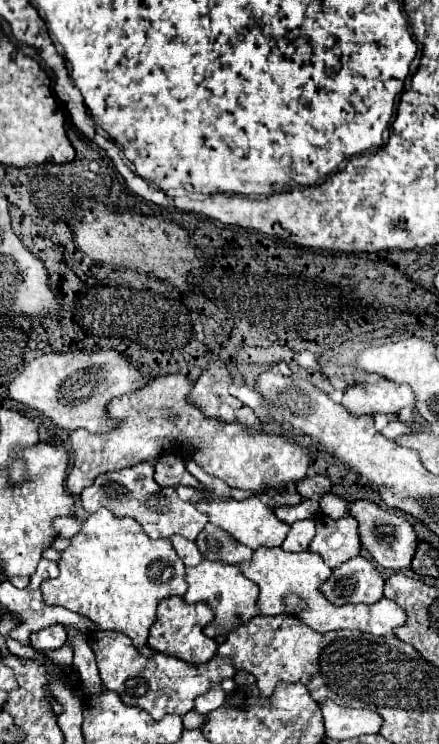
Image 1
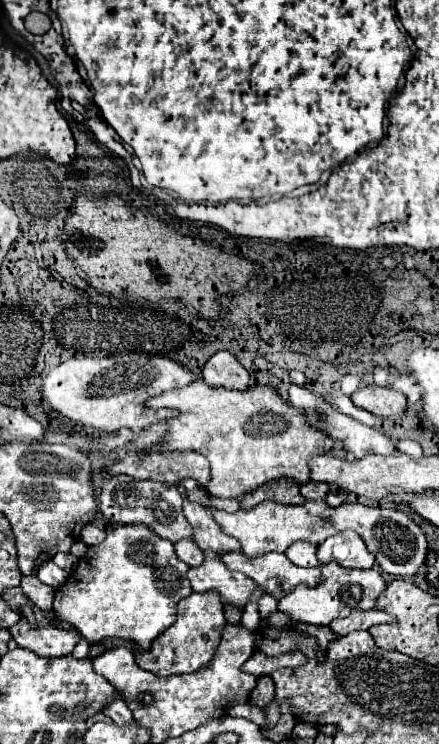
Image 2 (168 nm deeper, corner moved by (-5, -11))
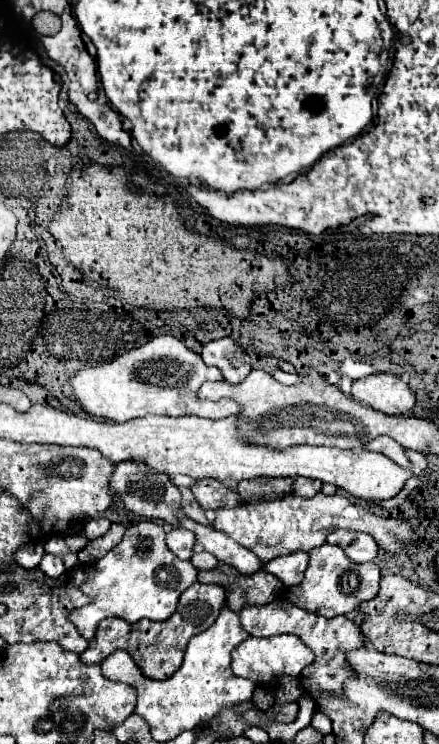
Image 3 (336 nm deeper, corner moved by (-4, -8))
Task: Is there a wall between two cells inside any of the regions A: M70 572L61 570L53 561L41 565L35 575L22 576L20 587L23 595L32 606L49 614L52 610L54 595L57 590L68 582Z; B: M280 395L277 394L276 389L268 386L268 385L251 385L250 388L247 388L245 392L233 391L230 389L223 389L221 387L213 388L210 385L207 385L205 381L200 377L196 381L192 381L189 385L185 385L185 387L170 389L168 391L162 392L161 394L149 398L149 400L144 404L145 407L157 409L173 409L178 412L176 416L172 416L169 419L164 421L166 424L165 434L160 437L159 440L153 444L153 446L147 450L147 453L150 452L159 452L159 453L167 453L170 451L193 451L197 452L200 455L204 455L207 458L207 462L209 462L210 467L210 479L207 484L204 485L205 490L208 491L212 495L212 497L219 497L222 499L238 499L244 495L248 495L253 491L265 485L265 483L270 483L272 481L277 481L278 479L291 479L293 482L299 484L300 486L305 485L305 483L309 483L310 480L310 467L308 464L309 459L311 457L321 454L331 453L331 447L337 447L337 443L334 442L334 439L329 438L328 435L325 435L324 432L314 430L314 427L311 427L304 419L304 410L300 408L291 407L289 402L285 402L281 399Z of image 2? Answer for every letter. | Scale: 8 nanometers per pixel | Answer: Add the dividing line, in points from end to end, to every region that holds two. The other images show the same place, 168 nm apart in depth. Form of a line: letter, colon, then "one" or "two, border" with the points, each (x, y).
A: two, border (36, 574), (43, 583), (51, 586), (56, 591)
B: one

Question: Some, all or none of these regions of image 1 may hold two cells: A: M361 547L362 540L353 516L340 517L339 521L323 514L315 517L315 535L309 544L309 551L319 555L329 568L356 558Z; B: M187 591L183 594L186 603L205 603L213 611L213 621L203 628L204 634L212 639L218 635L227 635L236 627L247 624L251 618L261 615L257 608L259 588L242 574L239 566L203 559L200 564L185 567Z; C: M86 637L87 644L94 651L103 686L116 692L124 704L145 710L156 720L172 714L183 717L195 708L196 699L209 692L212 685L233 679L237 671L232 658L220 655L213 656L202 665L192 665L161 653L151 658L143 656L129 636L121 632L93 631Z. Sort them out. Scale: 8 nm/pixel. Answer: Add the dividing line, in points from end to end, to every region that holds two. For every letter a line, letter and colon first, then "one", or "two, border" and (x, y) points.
A: one
B: one
C: one

